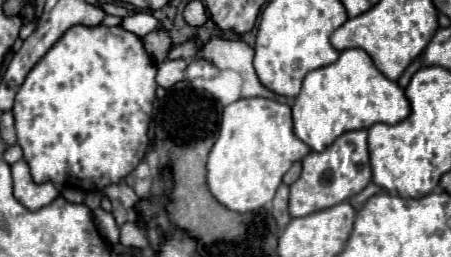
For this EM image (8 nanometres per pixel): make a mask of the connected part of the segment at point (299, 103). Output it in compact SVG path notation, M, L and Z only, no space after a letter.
M346 49L338 61L310 71L302 81L302 91L292 105L294 133L312 149L324 151L342 133L368 129L374 123L400 123L410 115L410 101L404 89L386 79L362 49Z

